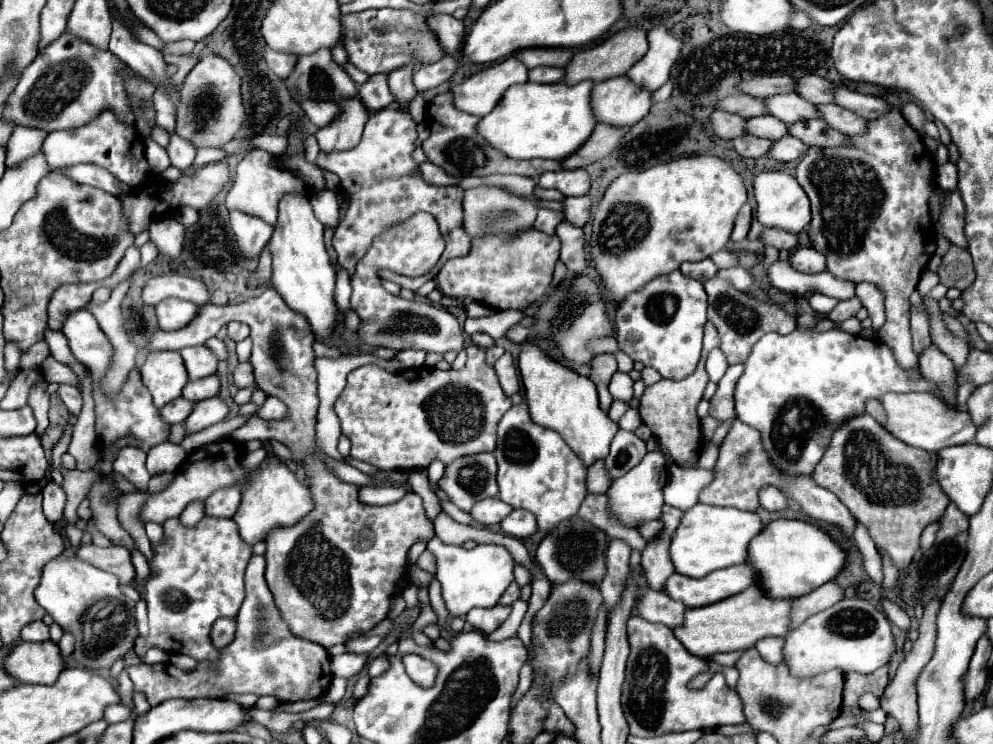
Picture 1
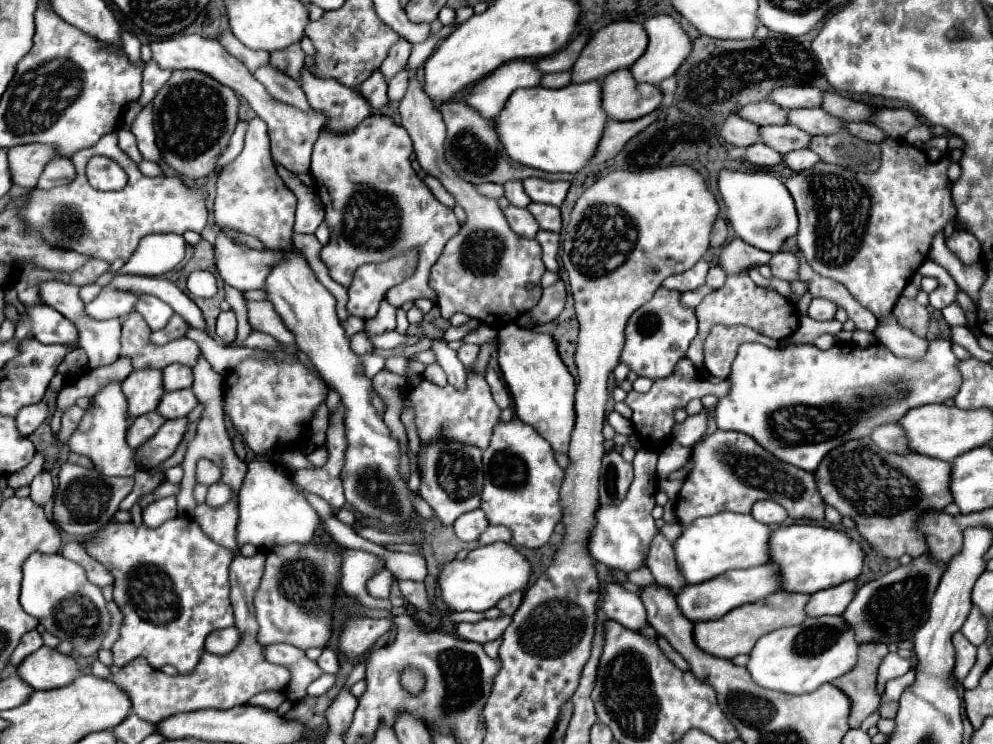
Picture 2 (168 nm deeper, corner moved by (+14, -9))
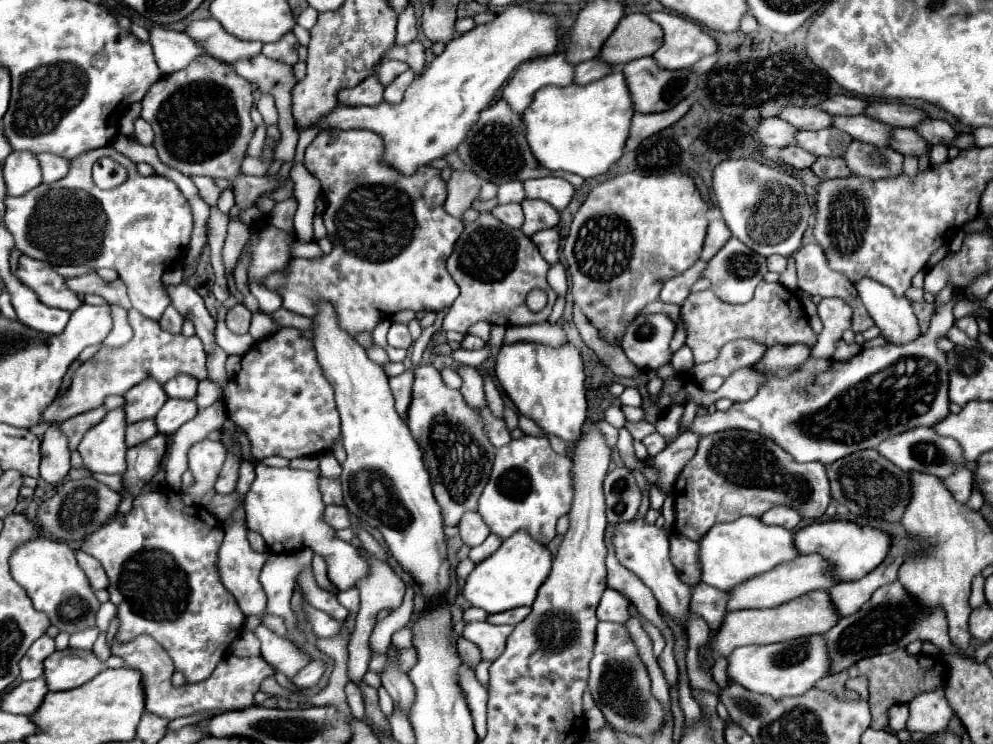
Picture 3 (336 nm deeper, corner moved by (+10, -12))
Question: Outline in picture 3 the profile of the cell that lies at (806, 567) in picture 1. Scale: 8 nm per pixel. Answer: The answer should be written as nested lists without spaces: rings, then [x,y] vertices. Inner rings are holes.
[[[846,520],[814,522],[796,532],[796,548],[800,548],[800,554],[820,552],[822,556],[828,556],[828,560],[832,560],[832,564],[840,568],[840,578],[844,582],[860,580],[862,576],[872,572],[886,558],[890,546],[892,546],[892,538],[888,532],[874,526],[860,526],[856,522],[846,522]]]

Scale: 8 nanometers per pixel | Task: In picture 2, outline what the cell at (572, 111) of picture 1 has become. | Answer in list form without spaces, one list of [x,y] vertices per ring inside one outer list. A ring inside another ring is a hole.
[[[600,83],[566,85],[562,89],[516,89],[504,109],[496,115],[494,127],[508,157],[548,173],[576,173],[592,159],[602,137],[606,113],[600,105]]]

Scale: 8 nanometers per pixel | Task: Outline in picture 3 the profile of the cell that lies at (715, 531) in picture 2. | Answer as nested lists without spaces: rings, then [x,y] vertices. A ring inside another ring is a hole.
[[[742,516],[734,522],[716,524],[710,532],[700,540],[700,562],[702,562],[702,582],[718,588],[732,590],[738,584],[772,570],[782,562],[790,562],[798,558],[798,550],[794,546],[794,532],[782,526],[768,526],[762,520],[752,516]]]

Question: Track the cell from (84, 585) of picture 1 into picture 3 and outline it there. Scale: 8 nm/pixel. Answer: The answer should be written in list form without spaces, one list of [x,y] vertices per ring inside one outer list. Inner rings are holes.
[[[38,536],[20,544],[10,556],[10,572],[12,578],[26,590],[34,608],[48,614],[50,622],[62,632],[72,634],[96,624],[94,616],[100,602],[96,600],[92,588],[88,586],[88,578],[76,562],[76,552],[66,542]]]

